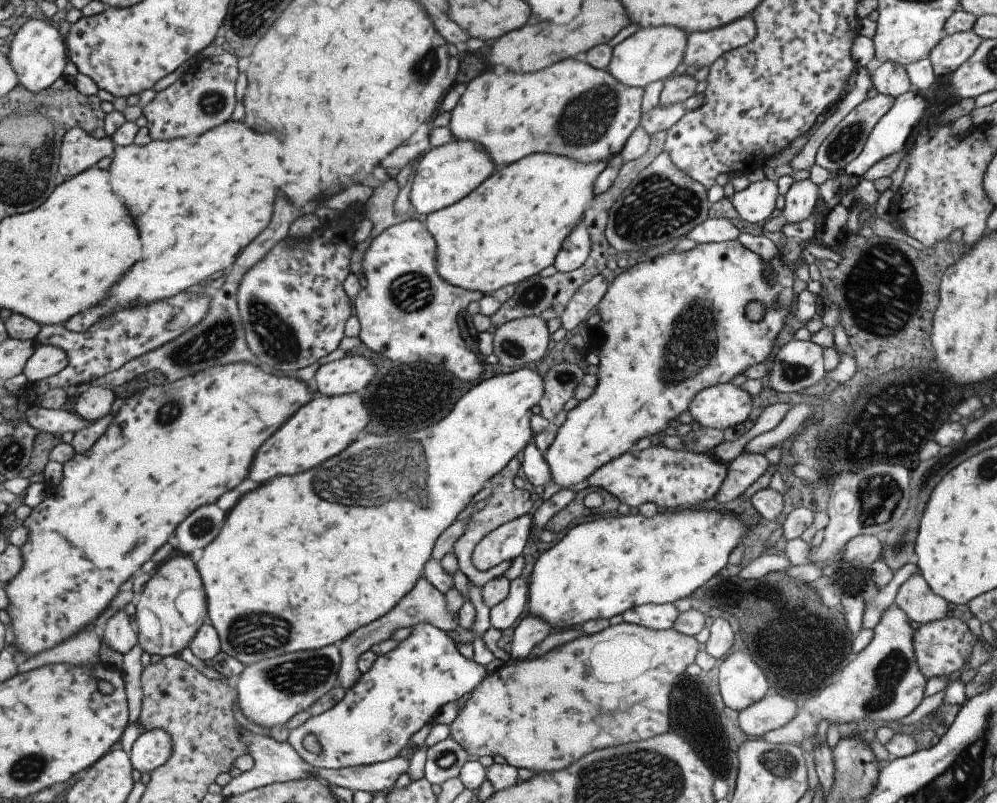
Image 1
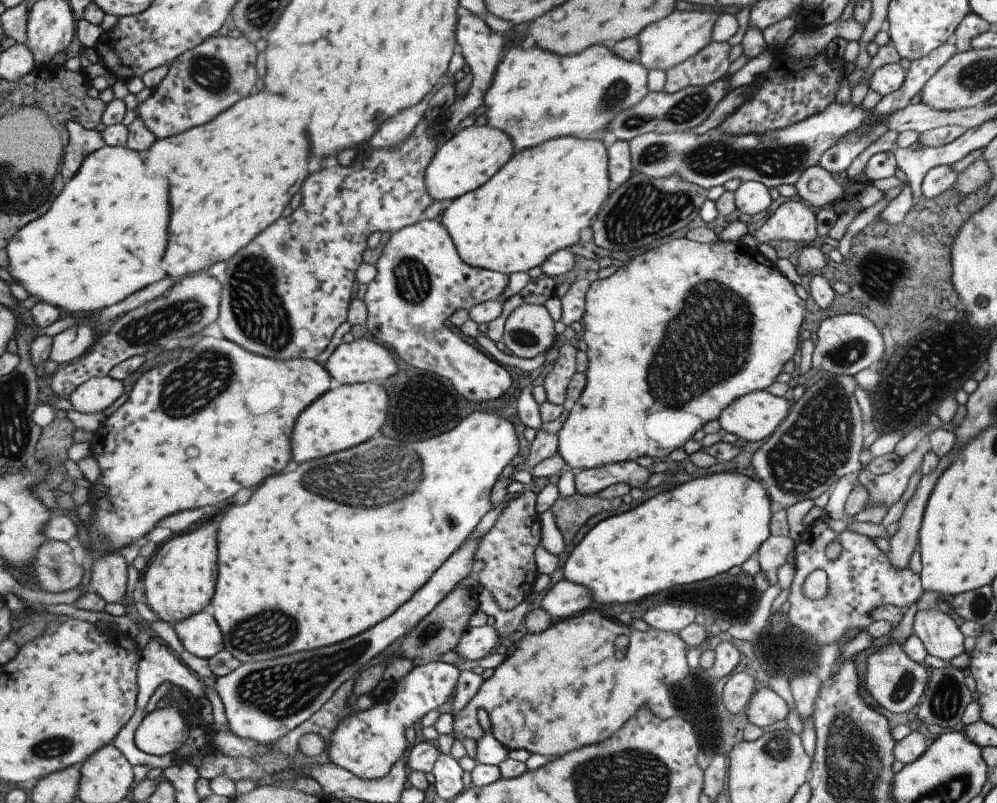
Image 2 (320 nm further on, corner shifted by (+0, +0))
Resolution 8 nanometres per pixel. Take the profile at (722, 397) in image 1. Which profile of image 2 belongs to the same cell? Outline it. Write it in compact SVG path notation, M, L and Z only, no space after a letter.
M763 389L730 402L717 420L725 432L741 440L759 442L777 428L789 407L784 397L776 397Z

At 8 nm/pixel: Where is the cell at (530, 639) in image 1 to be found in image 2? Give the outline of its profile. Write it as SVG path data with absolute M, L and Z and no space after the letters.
M565 578L557 581L540 603L540 607L551 616L553 622L593 607L590 588Z

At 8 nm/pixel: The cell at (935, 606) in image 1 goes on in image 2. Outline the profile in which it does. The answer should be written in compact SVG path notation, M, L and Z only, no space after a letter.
M933 608L929 611L917 610L914 616L912 634L919 638L926 654L950 661L964 652L964 636L949 615Z

